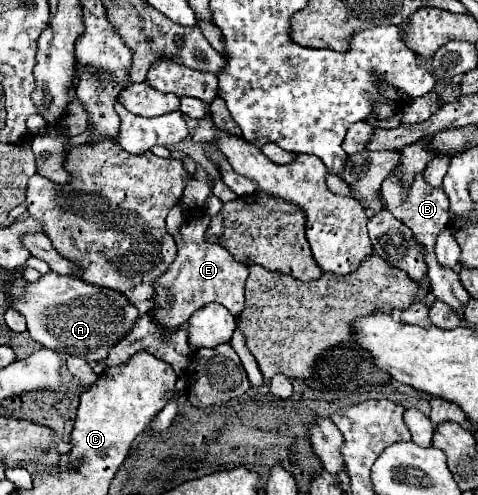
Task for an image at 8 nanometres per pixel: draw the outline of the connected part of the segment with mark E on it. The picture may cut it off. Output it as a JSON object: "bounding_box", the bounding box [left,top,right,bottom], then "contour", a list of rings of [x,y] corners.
{"bounding_box":[150,211,248,333],"contour":[[[193,211],[191,217],[186,215],[184,223],[180,225],[180,233],[182,233],[182,239],[174,239],[176,241],[176,247],[178,247],[178,255],[174,259],[174,263],[154,281],[154,307],[150,309],[152,313],[152,319],[158,323],[158,327],[166,333],[174,333],[178,327],[182,327],[188,317],[200,309],[202,305],[206,303],[220,303],[224,305],[234,317],[244,309],[244,283],[246,283],[246,277],[248,277],[248,265],[244,263],[238,263],[224,247],[220,247],[218,243],[208,243],[206,241],[206,229],[210,225],[210,217],[206,213],[198,213],[195,215]]]}

